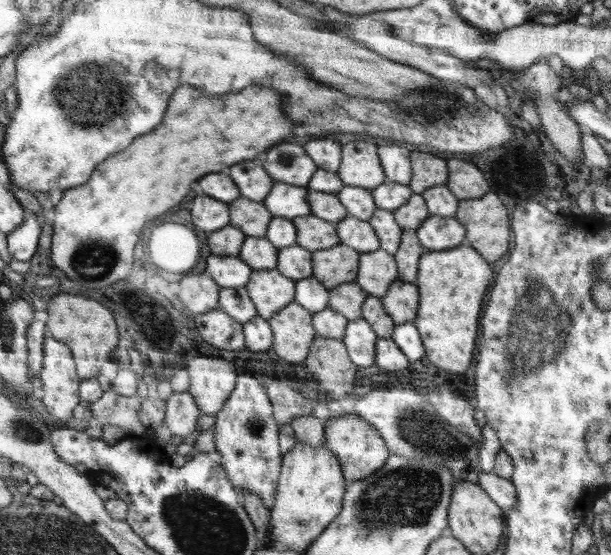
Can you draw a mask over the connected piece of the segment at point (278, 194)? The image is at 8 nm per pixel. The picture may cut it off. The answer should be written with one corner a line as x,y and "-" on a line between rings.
275,182
262,202
274,218
293,220
311,214
308,190
307,186
298,187
284,182

